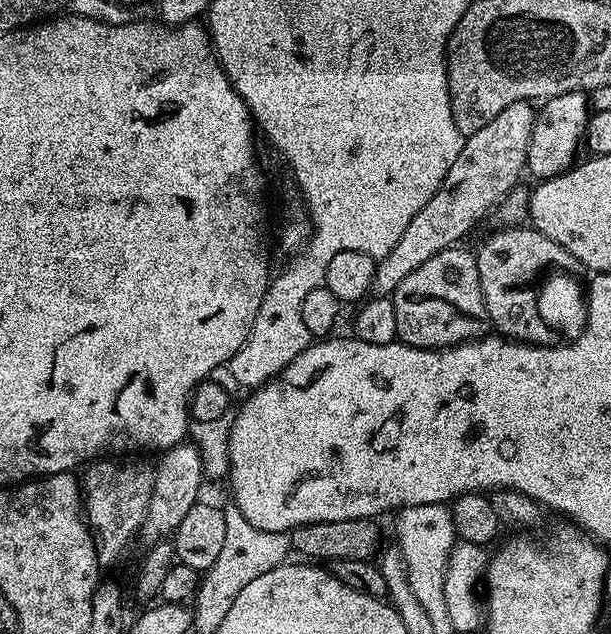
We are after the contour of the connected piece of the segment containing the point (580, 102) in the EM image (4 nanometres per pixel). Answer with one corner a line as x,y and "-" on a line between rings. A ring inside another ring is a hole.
570,91
546,100
538,108
533,133
529,137
529,153
527,154
526,170
531,171
532,180
542,181
557,177
567,171
576,162
579,147
584,146
587,134
587,123
590,122
593,111
589,99
584,92

